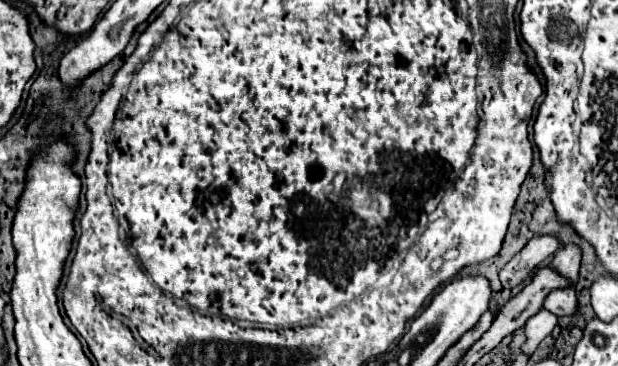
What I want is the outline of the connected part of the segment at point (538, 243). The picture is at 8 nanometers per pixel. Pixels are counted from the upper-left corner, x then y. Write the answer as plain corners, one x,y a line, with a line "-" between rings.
536,236
532,238
502,270
500,282
504,288
518,286
528,274
532,274
548,256
558,250
558,240
554,236

